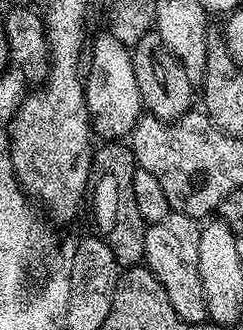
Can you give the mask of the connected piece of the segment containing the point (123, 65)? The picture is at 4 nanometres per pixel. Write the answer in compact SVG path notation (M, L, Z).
M105 33L94 43L94 52L88 55L88 74L85 76L86 84L86 108L90 110L90 122L93 130L98 131L106 141L122 141L129 136L139 119L144 114L140 85L136 85L136 73L134 72L134 60L132 51L125 43L121 43L113 33Z

